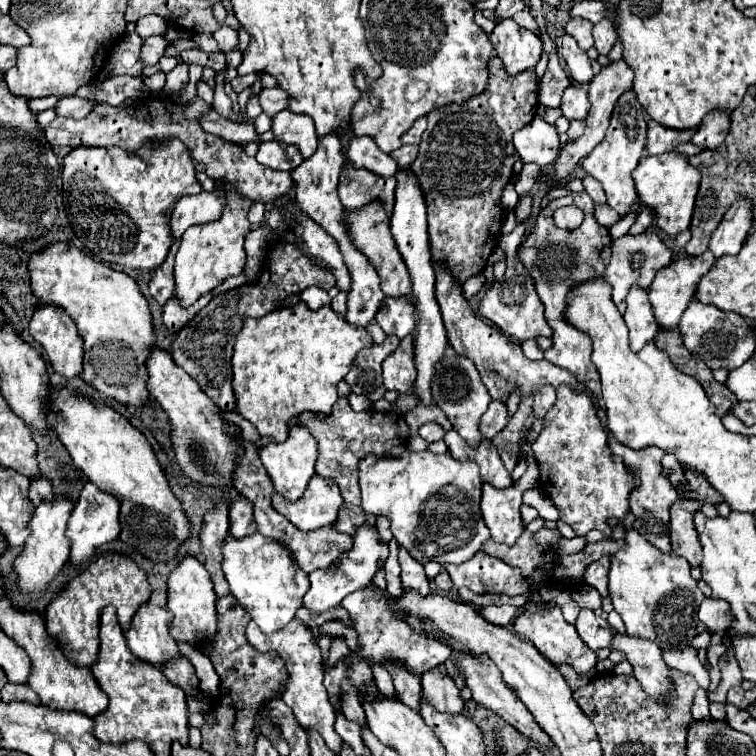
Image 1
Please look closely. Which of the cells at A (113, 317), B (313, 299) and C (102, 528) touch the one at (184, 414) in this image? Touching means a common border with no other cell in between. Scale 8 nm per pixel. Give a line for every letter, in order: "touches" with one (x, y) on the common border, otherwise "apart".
A: touches (147, 372)
B: apart
C: apart

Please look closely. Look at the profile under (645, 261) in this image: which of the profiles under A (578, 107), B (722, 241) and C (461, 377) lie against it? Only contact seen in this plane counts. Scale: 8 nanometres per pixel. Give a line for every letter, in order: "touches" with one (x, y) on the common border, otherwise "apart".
A: apart
B: apart
C: apart

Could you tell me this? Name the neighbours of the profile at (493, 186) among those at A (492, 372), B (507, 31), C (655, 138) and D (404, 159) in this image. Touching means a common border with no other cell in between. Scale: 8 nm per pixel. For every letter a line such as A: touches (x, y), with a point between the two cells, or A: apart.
A: touches (448, 270)
B: touches (509, 73)
C: apart
D: touches (416, 157)

